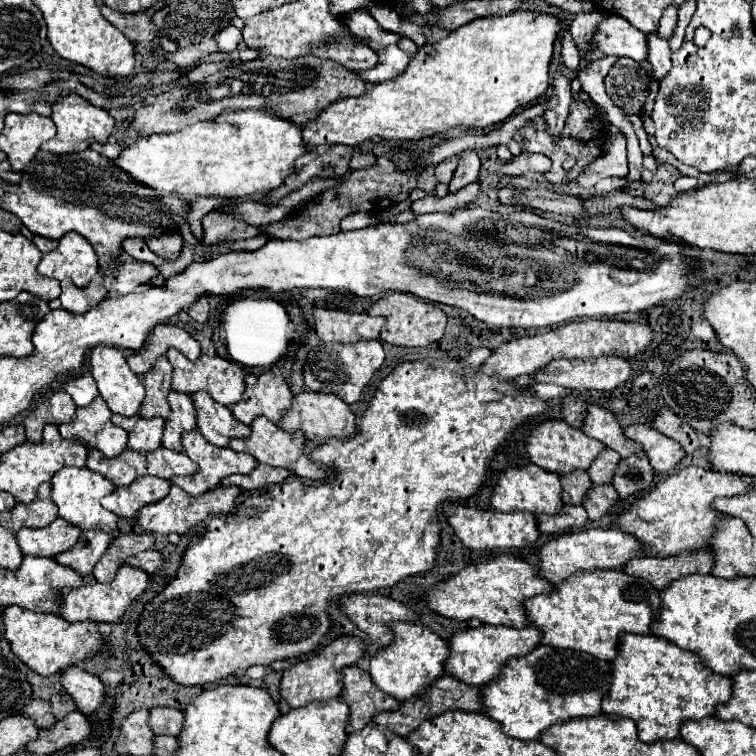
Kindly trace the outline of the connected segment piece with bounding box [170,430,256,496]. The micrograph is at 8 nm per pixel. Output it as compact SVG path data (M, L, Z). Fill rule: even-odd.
M192 430L192 432L184 432L182 434L182 446L184 446L184 452L186 456L198 464L198 472L192 474L192 476L186 476L186 478L170 478L172 484L180 486L182 490L186 490L188 494L196 496L196 494L202 494L214 486L220 484L222 478L230 476L230 474L246 474L246 472L252 472L256 468L256 460L254 456L250 454L244 454L244 452L234 452L230 448L218 448L214 444L210 444L198 430Z

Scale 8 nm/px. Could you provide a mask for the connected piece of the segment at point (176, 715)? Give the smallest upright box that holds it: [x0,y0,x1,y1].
[150,708,182,736]

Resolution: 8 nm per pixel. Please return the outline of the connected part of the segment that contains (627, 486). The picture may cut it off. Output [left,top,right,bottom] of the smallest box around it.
[612,452,654,498]

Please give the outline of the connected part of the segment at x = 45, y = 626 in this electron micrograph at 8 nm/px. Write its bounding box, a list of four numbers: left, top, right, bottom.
[2,606,102,676]

